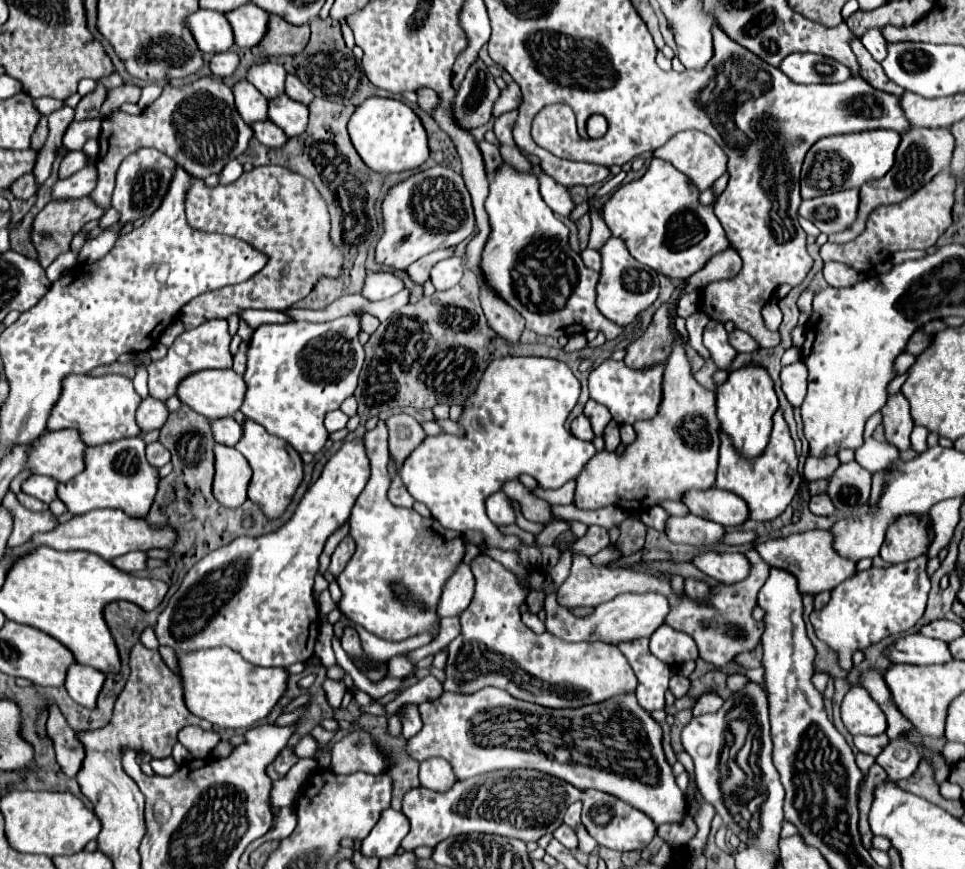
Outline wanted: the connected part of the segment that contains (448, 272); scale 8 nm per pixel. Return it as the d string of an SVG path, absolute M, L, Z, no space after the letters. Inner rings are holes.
M447 258L433 266L431 270L431 282L435 290L449 290L453 288L463 276L463 260L461 258Z

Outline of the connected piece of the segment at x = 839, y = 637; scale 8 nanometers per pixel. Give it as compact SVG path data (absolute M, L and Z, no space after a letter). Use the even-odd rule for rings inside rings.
M925 552L921 558L913 558L909 562L889 568L863 570L853 578L841 582L833 590L829 604L825 604L821 610L813 610L811 624L815 628L817 638L827 642L839 654L839 666L843 670L851 670L853 652L915 626L915 622L925 612L927 592L929 576Z

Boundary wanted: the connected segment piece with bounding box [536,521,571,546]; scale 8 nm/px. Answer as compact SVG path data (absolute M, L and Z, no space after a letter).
M559 521L546 524L543 531L536 537L536 545L552 546L555 538L562 532L571 530L568 521Z

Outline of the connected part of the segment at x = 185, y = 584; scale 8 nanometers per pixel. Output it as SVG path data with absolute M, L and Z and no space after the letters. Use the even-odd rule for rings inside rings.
M355 438L343 444L341 450L329 458L319 480L309 486L287 524L259 538L241 536L231 544L207 554L187 572L179 590L169 598L165 610L157 618L155 634L159 644L183 652L229 646L253 666L283 668L295 662L311 660L315 638L321 626L317 602L313 598L313 576L319 570L319 556L327 538L347 522L349 512L355 504L355 496L361 494L367 480L369 460L363 448L363 438Z

